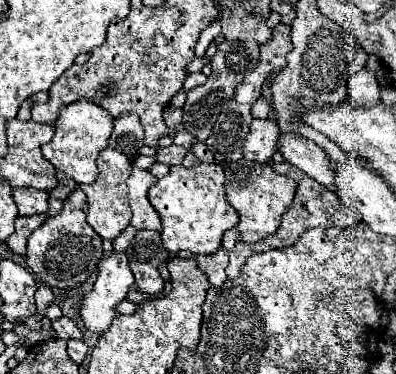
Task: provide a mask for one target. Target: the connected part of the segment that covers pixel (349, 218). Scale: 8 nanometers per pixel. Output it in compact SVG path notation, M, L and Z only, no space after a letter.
M283 160L281 164L271 164L273 172L277 174L285 174L289 178L293 178L297 182L297 192L295 192L295 200L293 204L289 206L289 210L283 214L283 222L279 226L279 230L271 236L267 236L265 240L259 240L255 244L235 244L235 248L229 252L229 266L227 266L227 276L233 280L239 276L241 268L245 266L245 260L251 256L251 254L257 254L257 252L263 252L263 250L271 250L271 248L285 248L285 246L291 246L297 242L297 238L301 234L305 234L309 228L315 228L315 226L349 226L349 224L355 224L357 222L357 214L353 208L347 208L341 200L335 200L335 194L327 188L323 188L323 184L315 182L311 176L307 176L305 172L301 172L299 168L295 168L293 164L289 164L287 160Z

